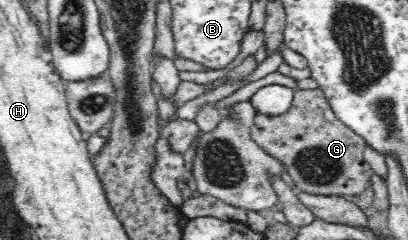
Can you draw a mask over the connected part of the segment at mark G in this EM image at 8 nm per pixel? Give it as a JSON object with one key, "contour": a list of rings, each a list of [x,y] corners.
{"contour":[[[320,88],[295,89],[291,106],[283,114],[269,116],[257,111],[250,137],[271,156],[282,160],[296,191],[311,195],[339,194],[352,199],[370,186],[373,170],[363,156],[364,138],[335,116]]]}

